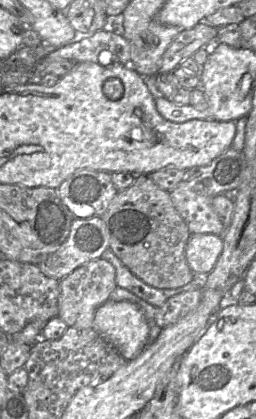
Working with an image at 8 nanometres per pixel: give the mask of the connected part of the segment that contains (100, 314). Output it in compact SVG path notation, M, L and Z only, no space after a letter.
M108 300L95 312L93 328L126 360L135 359L147 346L149 326L141 308L129 301Z

